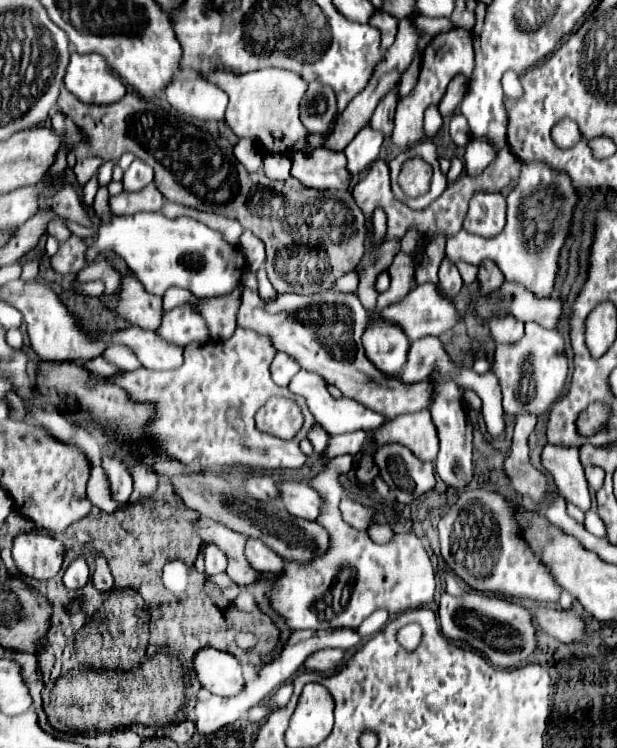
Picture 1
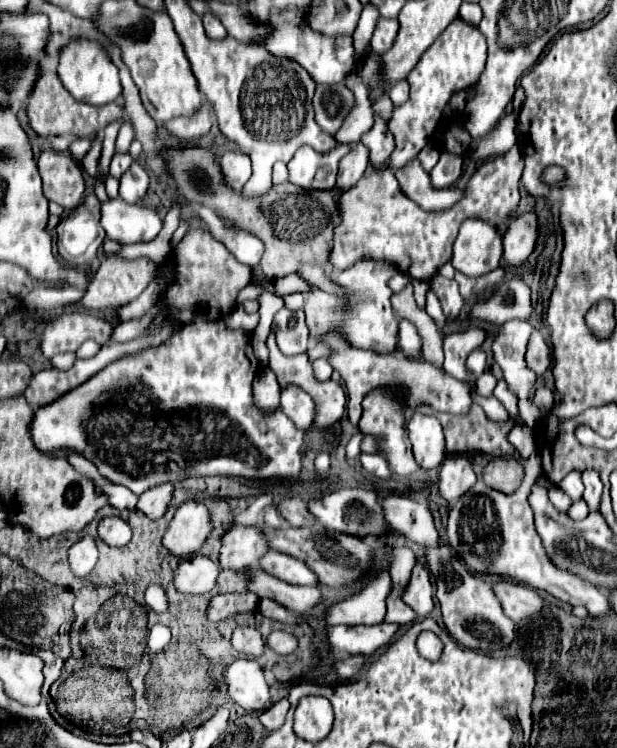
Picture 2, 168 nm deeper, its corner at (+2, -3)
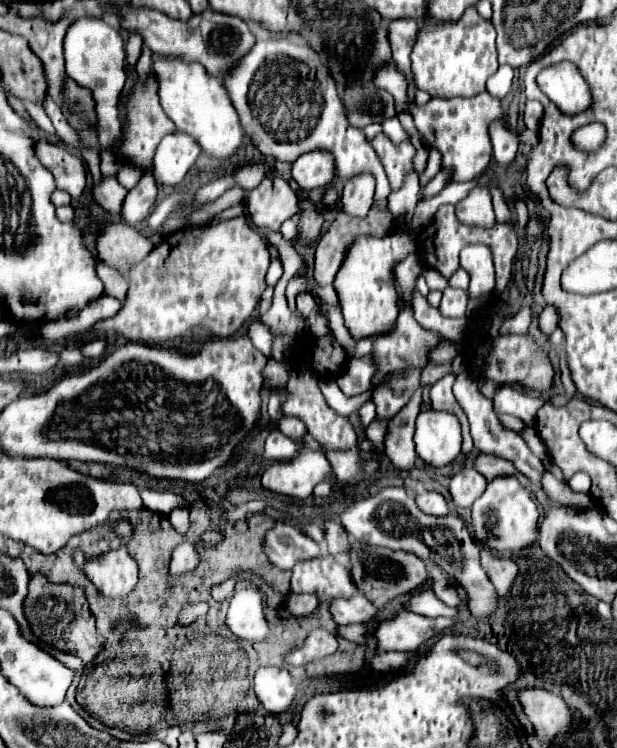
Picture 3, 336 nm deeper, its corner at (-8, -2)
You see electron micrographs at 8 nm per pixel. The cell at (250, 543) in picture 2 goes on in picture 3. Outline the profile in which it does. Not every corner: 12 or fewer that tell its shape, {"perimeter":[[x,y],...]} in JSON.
{"perimeter":[[277,522],[265,538],[271,564],[291,570],[321,554],[315,540]]}

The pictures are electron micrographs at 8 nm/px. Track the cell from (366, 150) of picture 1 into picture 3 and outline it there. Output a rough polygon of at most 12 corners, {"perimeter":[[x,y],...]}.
{"perimeter":[[349,178],[341,194],[343,212],[367,216],[375,178]]}

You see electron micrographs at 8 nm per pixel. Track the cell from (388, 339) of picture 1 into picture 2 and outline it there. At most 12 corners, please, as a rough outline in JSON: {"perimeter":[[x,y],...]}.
{"perimeter":[[363,259],[339,273],[341,301],[311,291],[311,335],[339,327],[353,347],[391,353],[399,319],[393,263]]}

